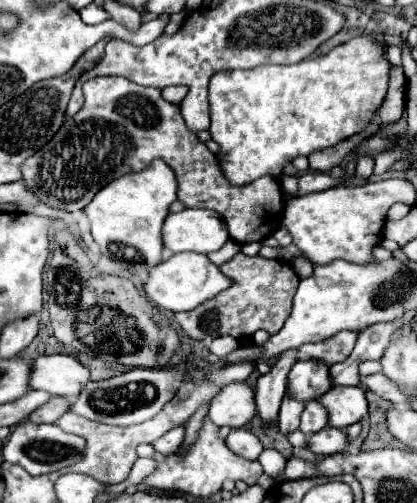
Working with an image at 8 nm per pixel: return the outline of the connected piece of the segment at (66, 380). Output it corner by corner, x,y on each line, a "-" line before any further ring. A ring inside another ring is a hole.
51,354
31,360
31,388
53,396
75,398
89,382
89,370
73,356

